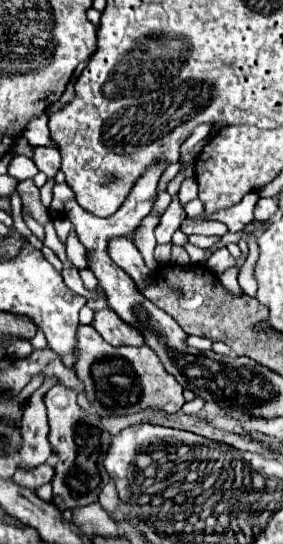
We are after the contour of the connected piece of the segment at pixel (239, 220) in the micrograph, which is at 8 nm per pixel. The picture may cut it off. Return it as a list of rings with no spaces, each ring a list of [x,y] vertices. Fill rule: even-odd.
[[[249,194],[245,196],[237,206],[231,206],[229,210],[223,210],[223,212],[217,212],[215,216],[201,216],[205,220],[219,220],[223,224],[227,224],[229,232],[239,232],[245,224],[249,224],[253,220],[253,208],[257,204],[259,196],[257,194]]]

